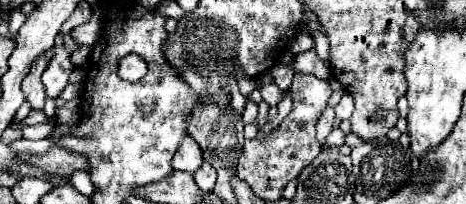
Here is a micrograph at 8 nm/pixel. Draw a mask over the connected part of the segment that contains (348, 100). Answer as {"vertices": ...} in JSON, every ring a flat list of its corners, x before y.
{"vertices":[[343,94,341,102,335,106,335,114,337,114,339,120,347,120,351,116,351,112,353,112,353,98]]}

